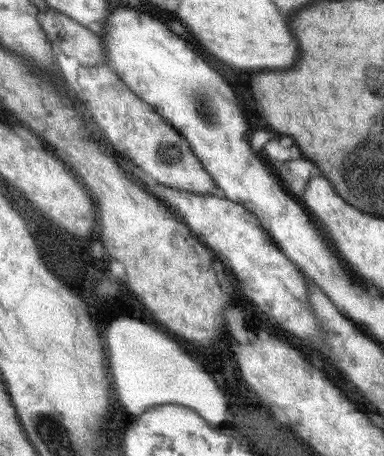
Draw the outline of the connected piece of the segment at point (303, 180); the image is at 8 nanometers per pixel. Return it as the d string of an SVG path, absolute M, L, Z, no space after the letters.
M298 157L294 160L280 163L278 174L280 174L280 178L284 179L284 184L288 190L291 190L294 194L301 195L304 194L308 181L311 178L320 176L320 170L311 160Z

